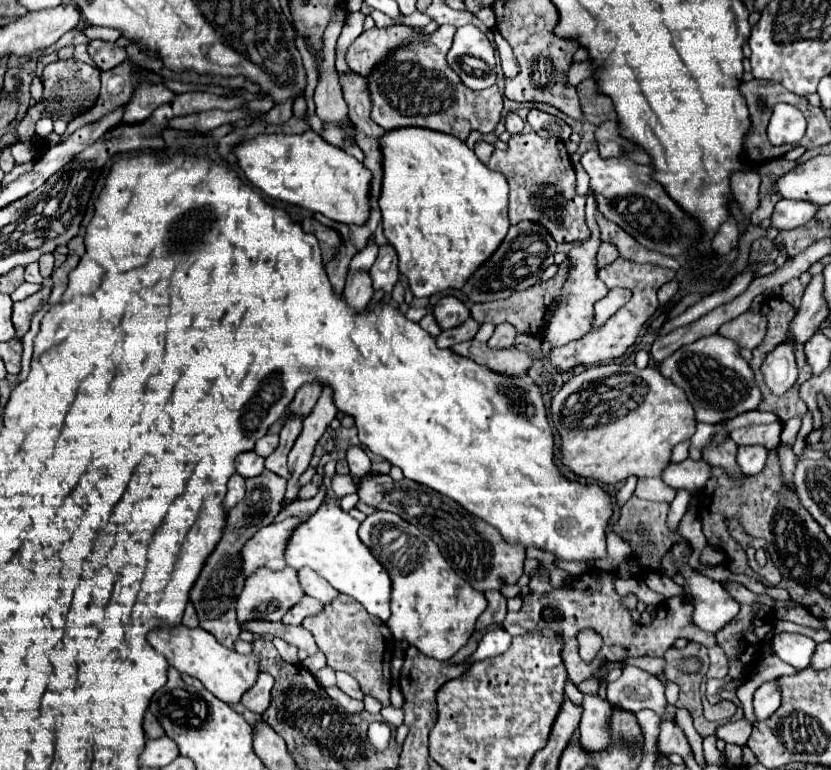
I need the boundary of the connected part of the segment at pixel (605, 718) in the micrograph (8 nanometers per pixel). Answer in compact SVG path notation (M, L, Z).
M584 695L582 705L582 721L580 721L580 745L586 749L586 753L600 753L602 749L608 749L612 745L612 733L610 733L610 717L612 707L608 701L596 695Z

